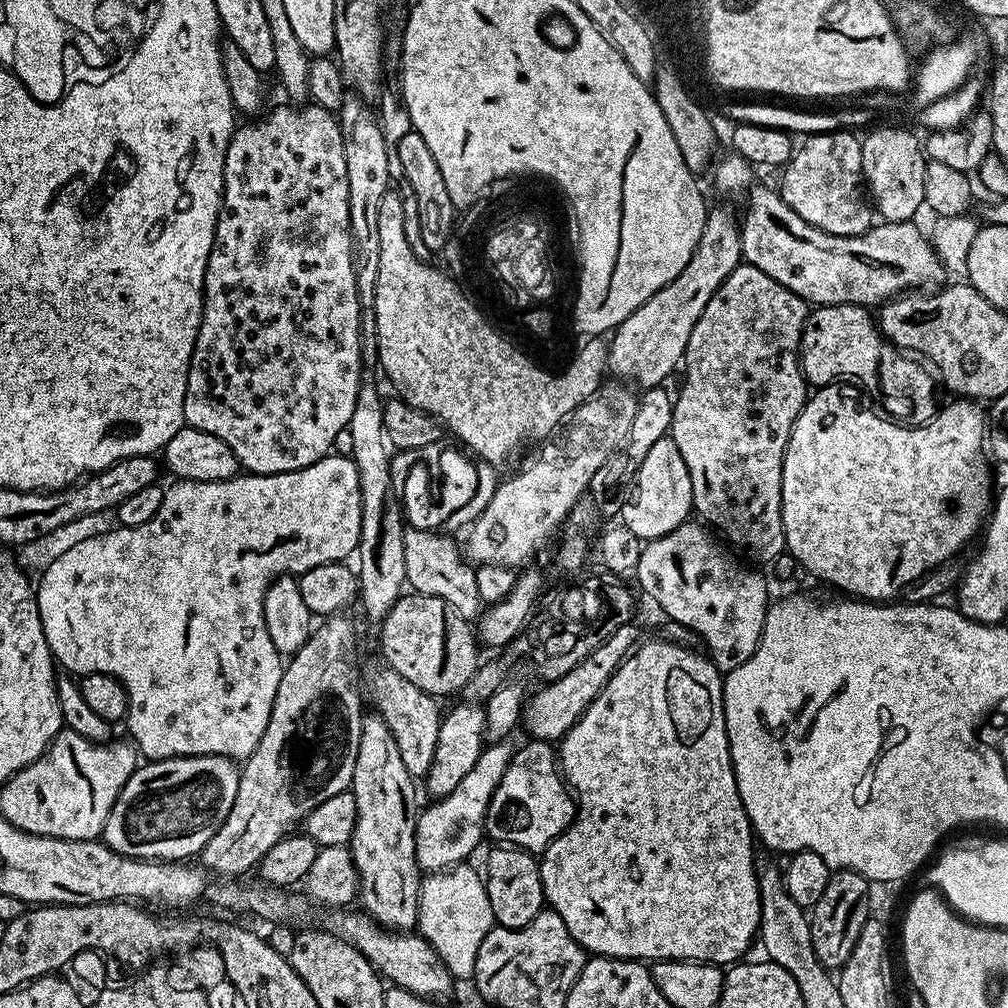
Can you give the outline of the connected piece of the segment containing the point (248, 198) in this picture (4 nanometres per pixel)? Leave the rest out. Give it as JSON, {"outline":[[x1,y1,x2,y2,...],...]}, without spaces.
{"outline":[[309,103,308,108,304,106,292,106,296,108,276,108,272,113,261,115,251,122,244,122,237,127,230,138,230,146,226,146,224,151,224,205,220,208,220,213,216,219,216,233,214,234,214,246,210,250,210,258,206,262,206,274,204,275,204,294,205,297,228,296,229,312,212,312,211,307,204,307,202,318,200,319,200,329,194,342,192,351,192,361,188,367,188,385,186,386,186,398,184,399,184,423,187,427,197,428,206,434,214,434,214,438,222,438,226,446,236,456,237,465,245,473,257,476,269,476,279,472,297,472,314,462,318,462,322,457,329,455,333,451,332,443,337,437,338,430,348,427,350,418,354,414,354,402,358,398,358,390,362,383,360,368,360,303,358,302,358,286,356,285,356,275,354,274,354,262,352,261,352,227,350,226,350,182,346,178,346,150,342,146,342,130,340,121,331,112,320,108,317,104]]}

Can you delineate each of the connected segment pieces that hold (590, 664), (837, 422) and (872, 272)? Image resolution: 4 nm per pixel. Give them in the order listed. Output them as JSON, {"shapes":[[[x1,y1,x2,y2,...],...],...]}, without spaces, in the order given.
{"shapes":[[[635,623,618,626,618,630,614,630,614,634,610,634,610,638,606,638,606,642,602,642,602,646,594,650,594,654,578,662,574,670,563,674,560,680,545,683,533,696,531,693,527,697,522,713,522,728,529,732,527,735,531,739,558,742,568,733,570,726,574,726,574,722,582,718,586,706,590,706,590,702,598,698,602,686,610,682,614,670,618,670,620,663,641,643,642,635,636,627]],[[837,382,817,387,804,403,804,409,792,427,790,442,782,462,782,522,784,523,784,542,787,551,797,560,799,567,813,572,820,580,841,588,841,593,865,602,892,602,896,596,921,580,931,568,949,563,955,552,960,552,981,531,986,517,994,503,992,472,986,459,986,412,979,403,967,398,953,399,953,404,941,407,936,415,925,424,909,426,899,423,887,415,875,412,864,401,865,393,855,383]],[[735,154,719,160,711,169,712,184,722,195,740,196,749,187,744,216,742,212,738,224,743,259,762,270,762,274,770,274,774,282,786,286,786,290,798,294,809,305,880,306,901,293,927,289,940,282,935,280,945,278,946,271,931,241,920,240,919,234,912,232,911,223,876,222,857,236,835,236,798,218,775,187,752,184,754,168,747,160]]]}

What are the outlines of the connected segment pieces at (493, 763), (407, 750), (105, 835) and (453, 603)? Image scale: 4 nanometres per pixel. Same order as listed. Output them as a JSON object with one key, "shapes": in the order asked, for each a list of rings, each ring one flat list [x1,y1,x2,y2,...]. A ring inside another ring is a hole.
{"shapes":[[[511,739,497,744,488,744,483,754,474,762,474,770,454,786,454,790,443,798,432,802,428,809,417,815,417,862,425,873,442,872,446,868,463,864,468,855,485,839,484,819,490,806,490,798,510,766,514,744]],[[379,666,368,676,368,692,366,688,366,696,372,699,372,708,377,716,380,716,384,720,386,726,389,727,391,734,394,736,394,741,398,744,399,753,402,754,403,765,406,766,406,770,409,774,415,778,427,777,428,771,430,770,430,762,434,762,434,746,438,746,438,730,440,729,440,721,442,719,442,708,439,708,437,697,431,696,428,692,423,692,418,686,414,686,414,682,406,682,406,678,402,678,402,674,398,674,393,668,387,666]],[[175,756,169,760,153,760,141,763,137,767,135,774,126,782,126,786,122,786,120,797,116,799,114,806,110,810,110,814,106,818,102,833,103,843,113,848,118,854,133,856,135,860,159,860,161,862,187,861,189,858,199,854,206,846,206,842,210,842,210,838,214,838,218,826,222,826,222,822,226,822,226,814,230,814,230,806,234,806,234,794,238,794,239,781,240,768,237,761,228,760,225,756]],[[407,529,403,536,405,543,405,583,417,595,442,598,463,620,479,621,484,603,478,591,475,567,464,559,451,535,437,531,416,531]]]}

